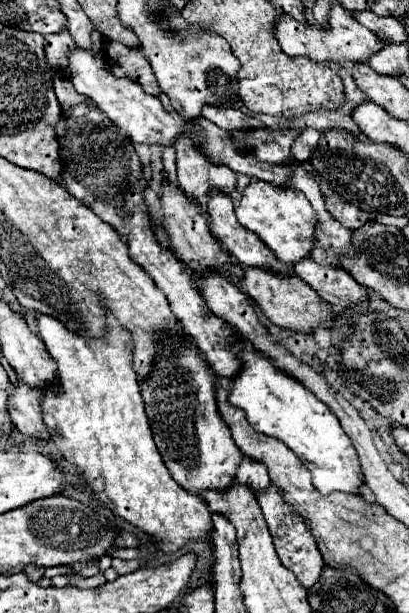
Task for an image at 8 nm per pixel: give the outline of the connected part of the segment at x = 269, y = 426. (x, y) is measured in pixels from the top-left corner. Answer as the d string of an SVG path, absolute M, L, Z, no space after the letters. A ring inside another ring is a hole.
M242 341L240 359L242 371L232 379L230 403L246 413L252 429L284 441L310 469L312 483L322 495L330 495L332 491L360 493L364 475L356 449L344 435L332 411L318 401L314 393L306 391L302 383L282 375L282 371L274 371L274 367L270 367L270 363L266 363L266 359L262 359L262 355L258 355L246 341Z

